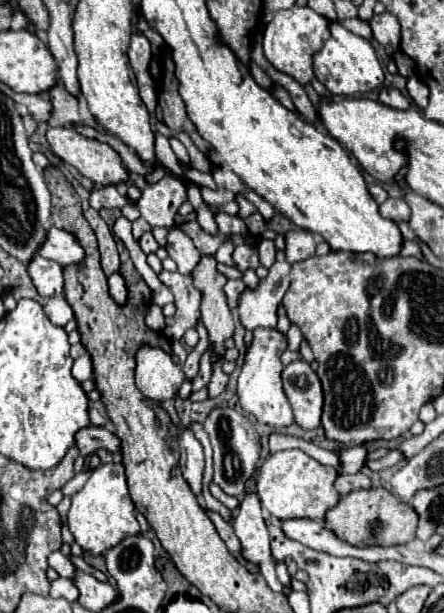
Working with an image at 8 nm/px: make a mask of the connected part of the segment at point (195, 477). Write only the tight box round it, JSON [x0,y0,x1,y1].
[180,430,204,496]

